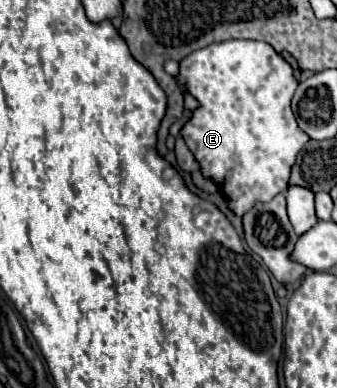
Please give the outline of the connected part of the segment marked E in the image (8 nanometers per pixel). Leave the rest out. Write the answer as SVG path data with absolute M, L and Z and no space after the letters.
M225 40L225 42L215 42L215 44L209 44L207 48L199 48L195 52L191 52L189 56L185 56L179 64L179 74L175 76L177 80L177 86L181 88L183 94L191 94L199 106L193 110L193 114L187 118L187 122L183 124L181 128L181 136L187 144L187 148L191 148L195 160L199 162L199 168L201 168L201 174L209 180L213 180L219 188L221 188L221 196L223 200L227 202L229 210L235 212L235 216L243 216L247 214L257 202L267 202L271 198L275 198L277 194L283 194L287 188L289 188L289 178L291 178L291 166L295 164L295 158L299 154L299 150L307 144L309 136L299 128L293 112L291 112L291 98L295 94L295 88L297 88L297 78L295 78L295 72L291 68L291 64L279 54L275 52L267 42L261 42L261 40Z

